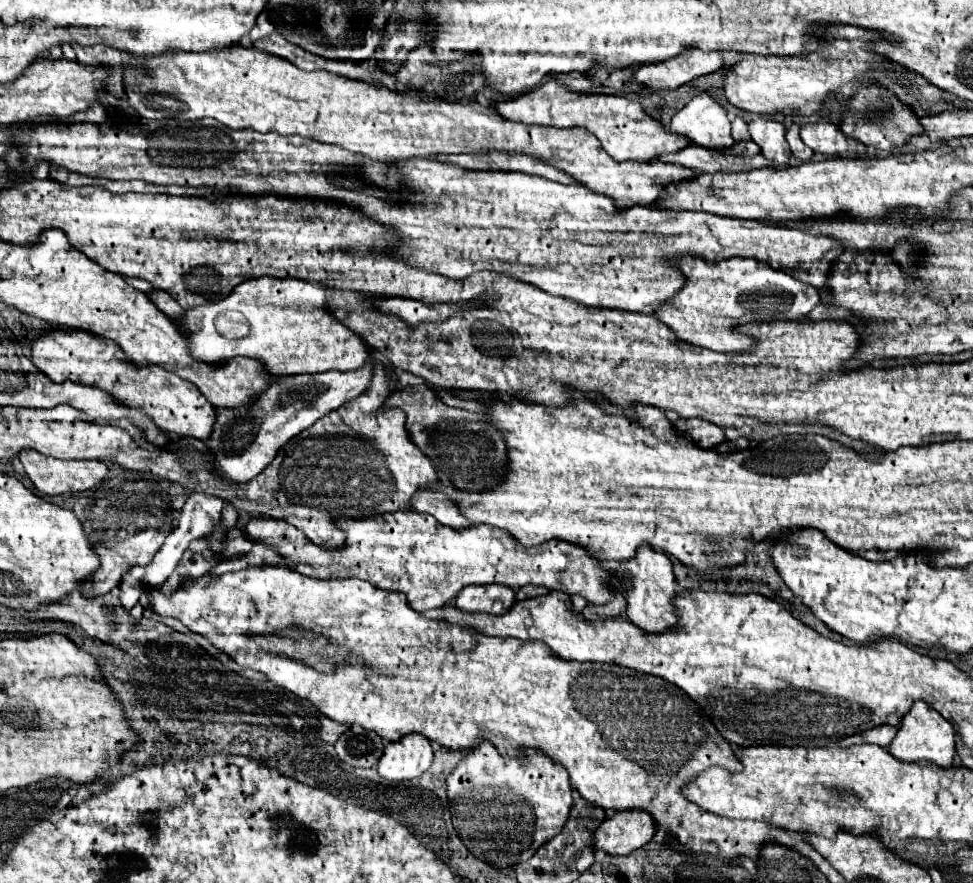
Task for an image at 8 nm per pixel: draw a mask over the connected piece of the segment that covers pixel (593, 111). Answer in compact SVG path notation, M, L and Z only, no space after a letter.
M549 81L527 93L521 93L517 99L499 101L491 105L505 119L539 123L553 127L583 127L591 131L603 145L603 149L615 161L651 161L663 153L681 151L689 141L681 135L667 133L659 121L649 117L639 101L617 97L617 95L597 95L597 93L575 93L567 87Z

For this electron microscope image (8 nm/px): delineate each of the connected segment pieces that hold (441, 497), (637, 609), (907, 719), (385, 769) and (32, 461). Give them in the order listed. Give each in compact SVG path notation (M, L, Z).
M417 491L413 495L411 501L413 509L419 513L429 513L433 517L439 519L439 523L449 525L453 529L465 529L471 523L465 519L465 515L461 515L461 509L457 507L457 503L453 503L453 499L441 491Z
M641 545L633 559L611 563L611 571L615 573L615 581L627 599L627 617L633 625L645 629L647 633L669 631L677 625L679 615L673 605L677 597L677 579L673 573L673 563L665 553Z
M917 701L911 707L911 711L903 717L897 735L889 745L889 753L897 761L905 761L905 763L931 761L931 763L937 763L939 767L951 767L953 757L955 757L955 729L931 705Z
M413 733L385 745L385 751L377 763L377 771L389 781L409 781L425 773L431 761L431 741L419 733Z
M21 451L19 461L23 463L27 477L35 485L39 493L45 495L63 495L63 493L79 493L95 489L102 481L107 479L107 465L103 461L65 461L41 455L37 451Z

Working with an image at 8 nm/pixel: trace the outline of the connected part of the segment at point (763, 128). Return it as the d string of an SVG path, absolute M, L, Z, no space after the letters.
M759 117L749 123L751 139L761 147L765 159L773 165L789 165L791 163L791 149L785 139L785 127L777 121Z

